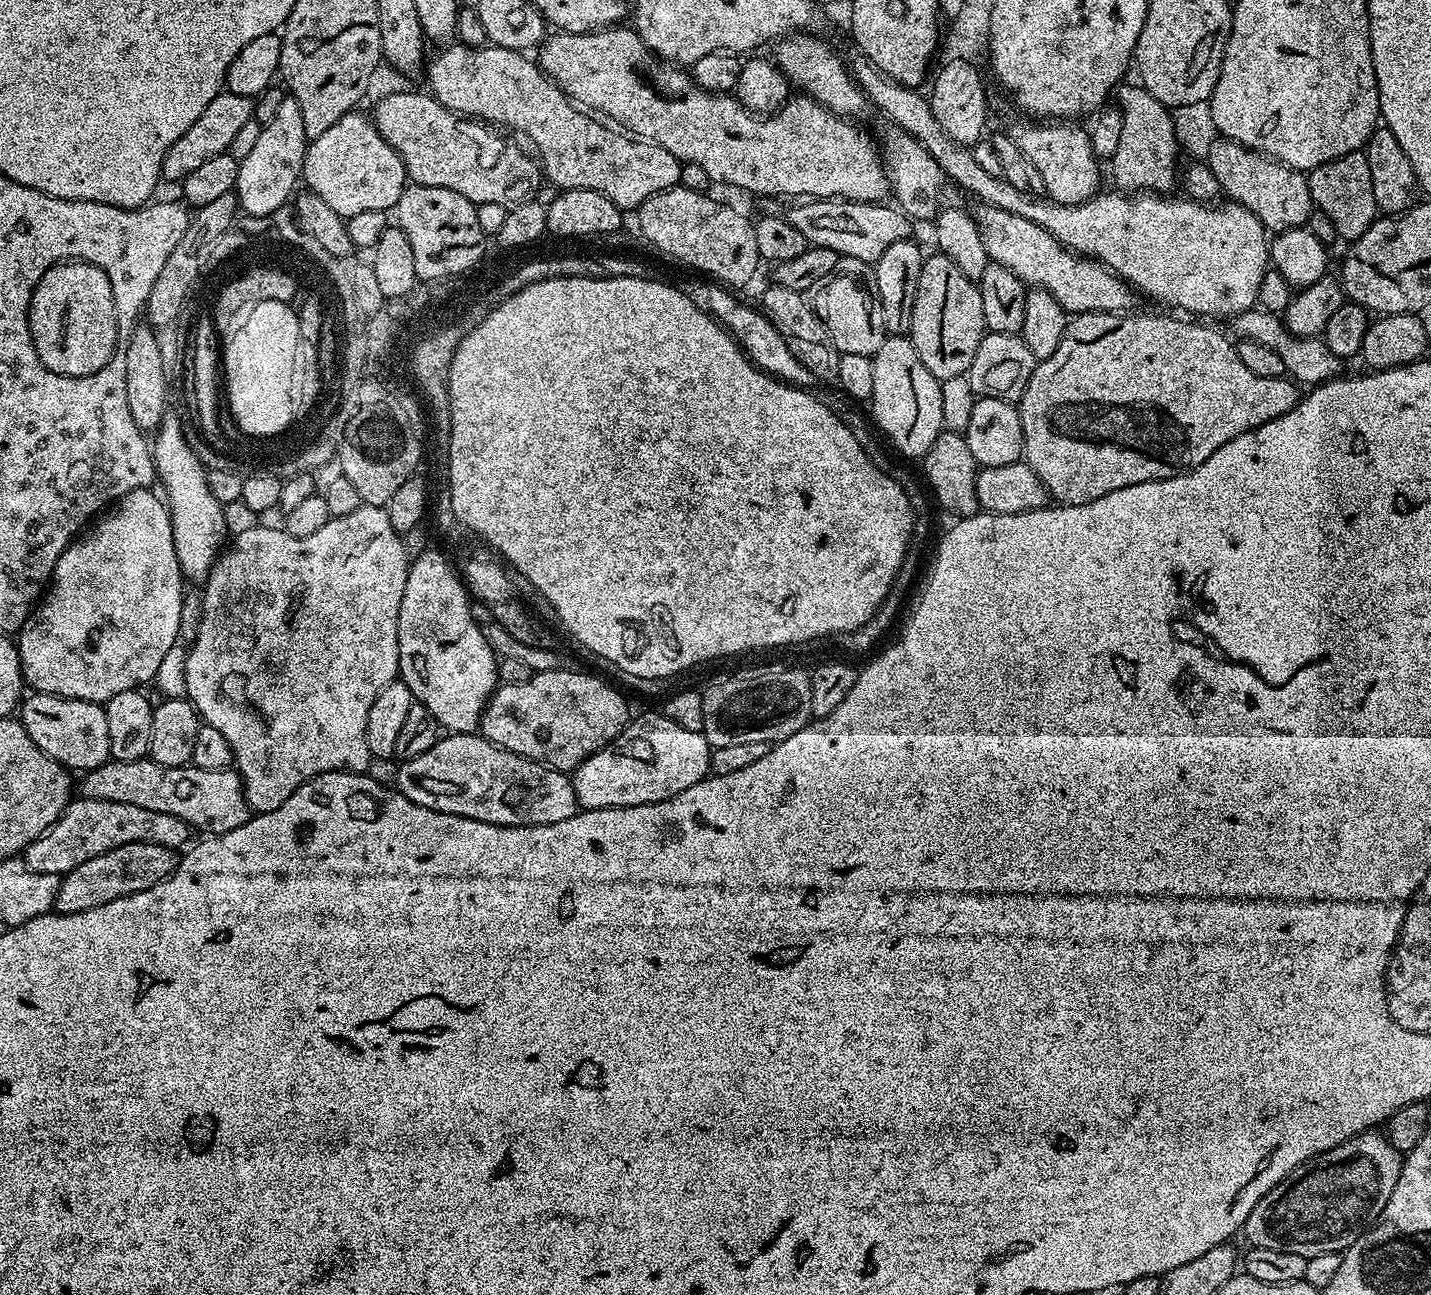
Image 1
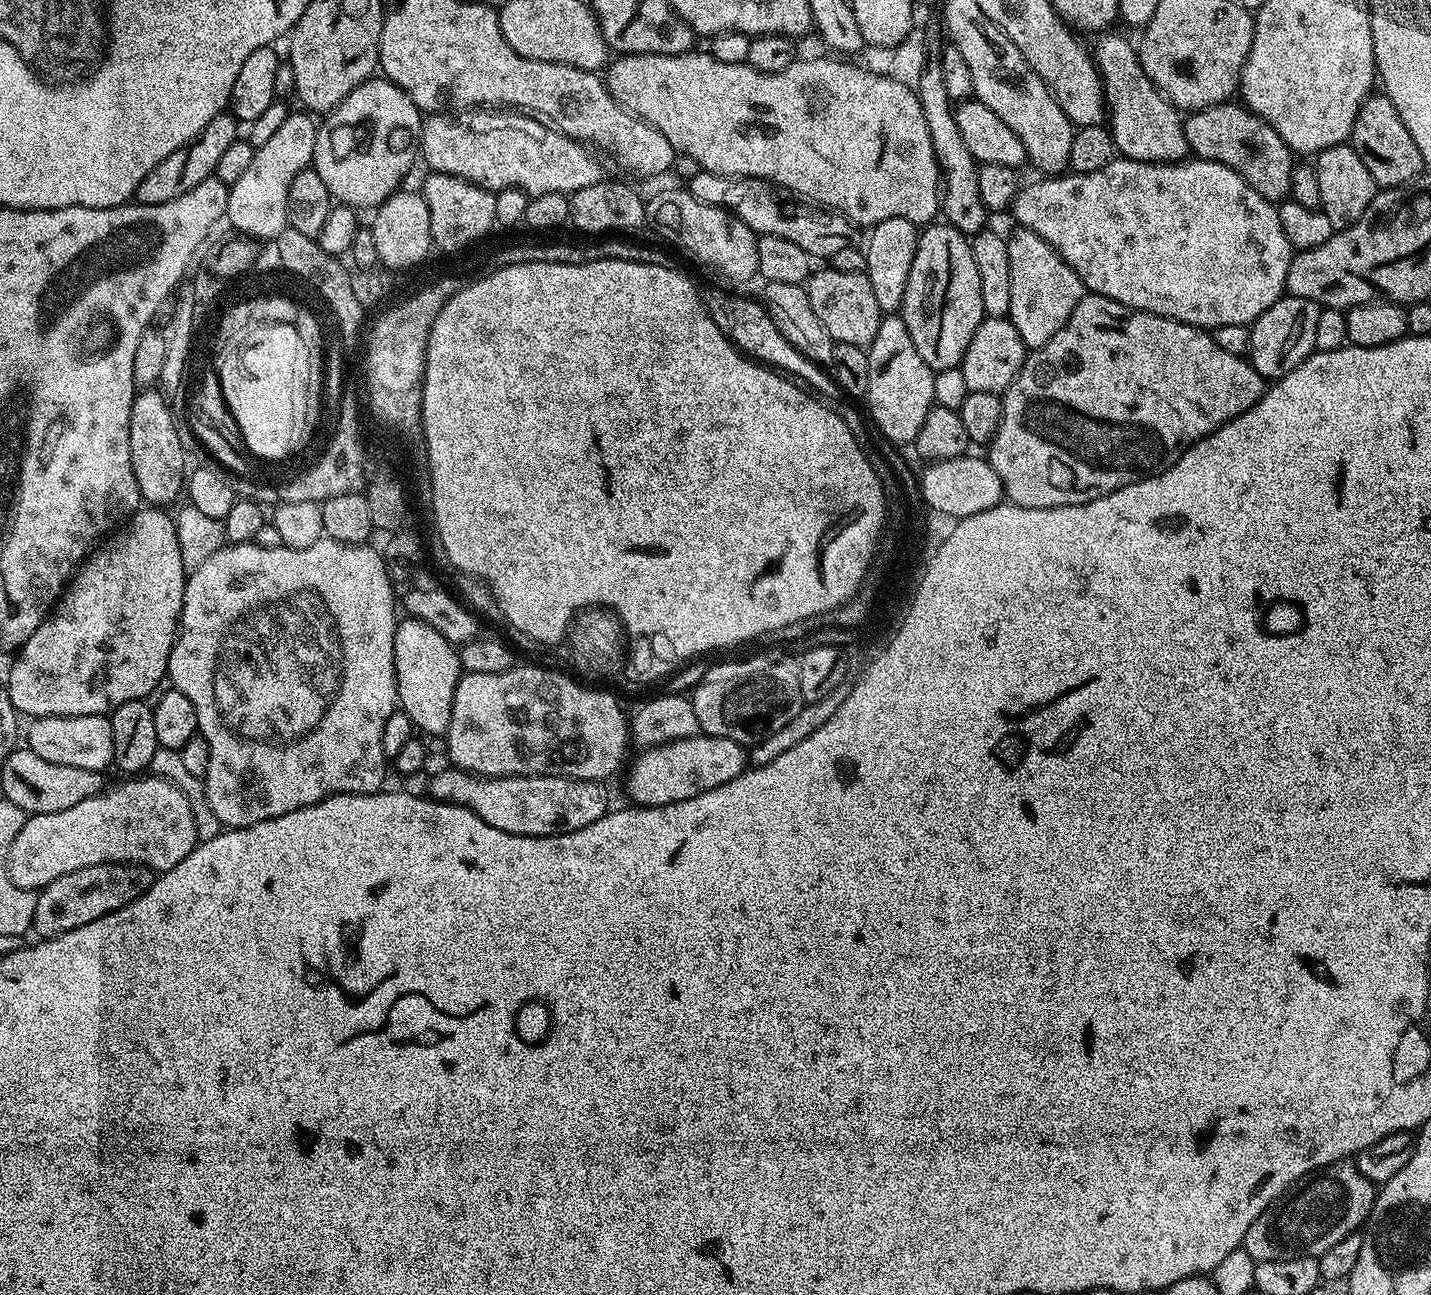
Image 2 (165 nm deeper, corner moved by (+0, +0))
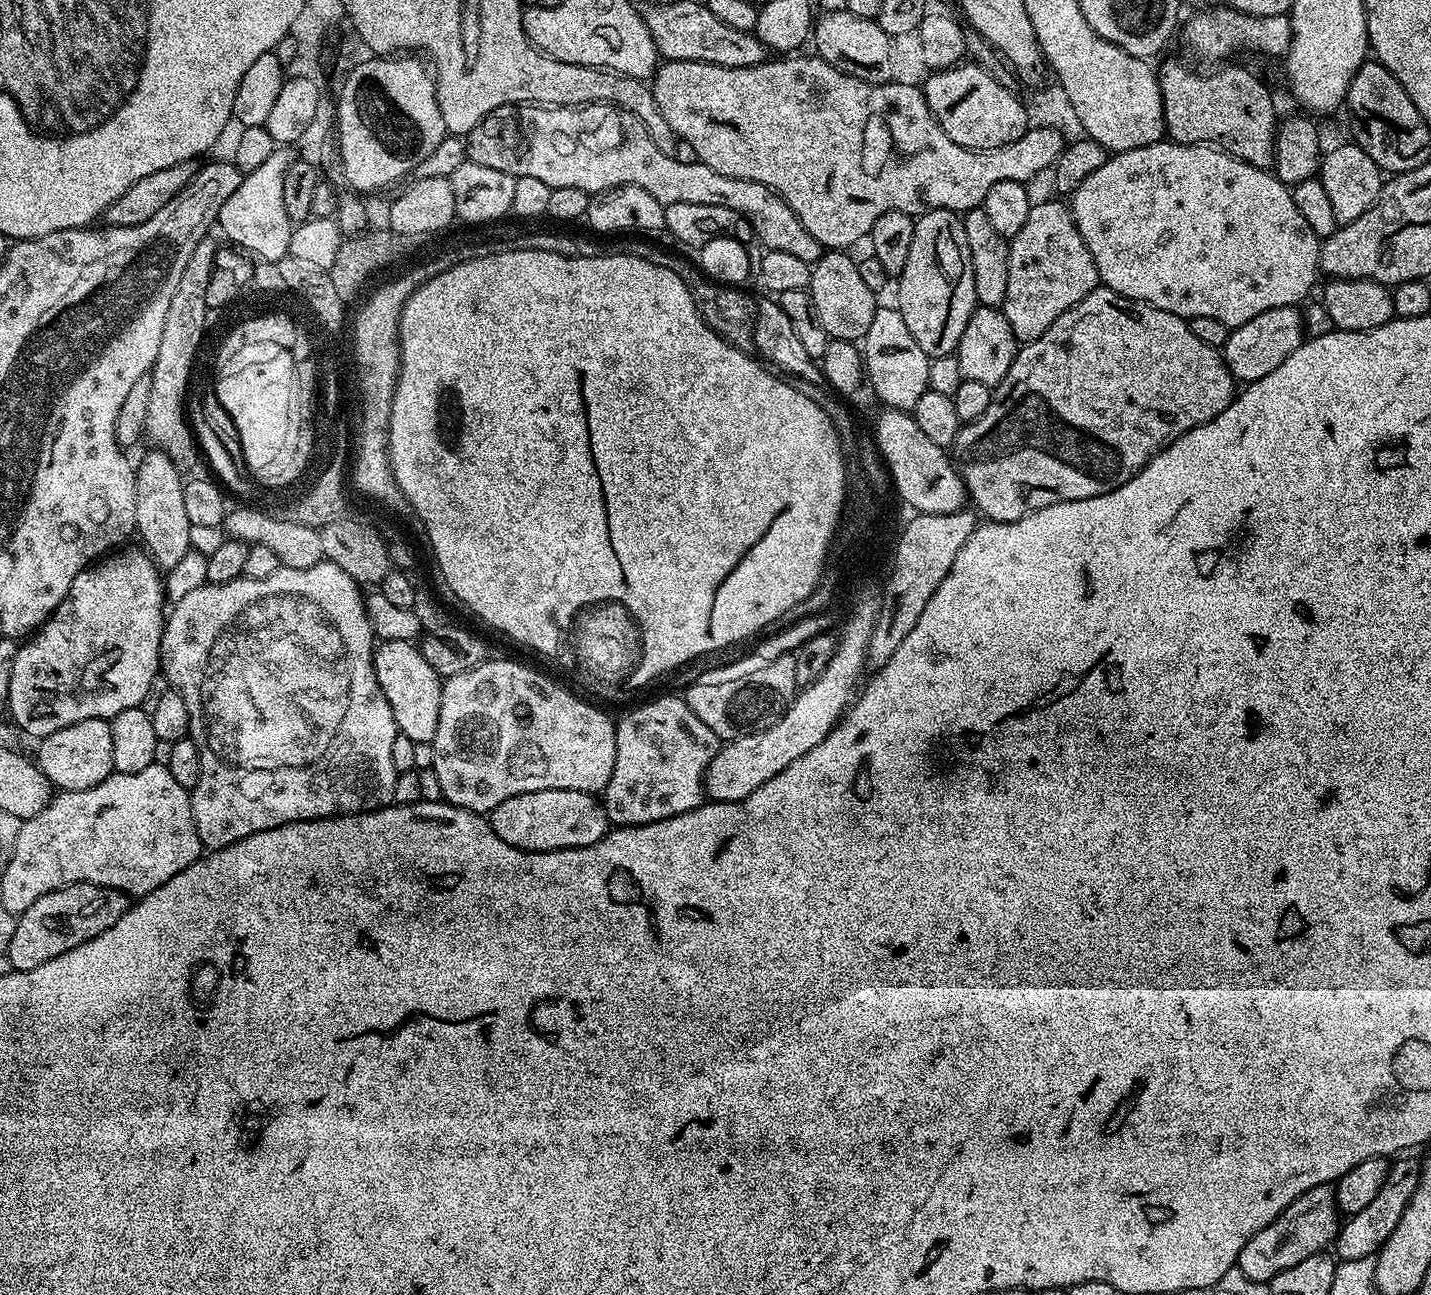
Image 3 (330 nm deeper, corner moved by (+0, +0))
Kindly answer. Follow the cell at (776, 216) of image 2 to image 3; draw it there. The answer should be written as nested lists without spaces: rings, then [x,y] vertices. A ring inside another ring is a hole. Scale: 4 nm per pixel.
[[[507,104],[495,108],[466,137],[468,159],[478,162],[478,166],[491,166],[494,170],[502,170],[511,176],[529,175],[546,182],[550,188],[574,186],[578,190],[586,190],[589,194],[601,192],[614,186],[629,184],[642,186],[658,198],[662,205],[674,202],[698,202],[698,206],[726,206],[738,213],[739,219],[752,229],[756,239],[767,250],[783,250],[786,254],[795,254],[802,262],[815,264],[822,255],[820,243],[802,226],[798,214],[786,206],[786,202],[773,188],[762,182],[750,182],[742,178],[730,178],[726,174],[718,174],[718,170],[710,170],[710,166],[694,162],[678,162],[671,152],[658,150],[654,138],[646,130],[646,126],[636,117],[634,112],[625,112],[615,104],[581,104],[557,108],[555,106],[521,106]]]

